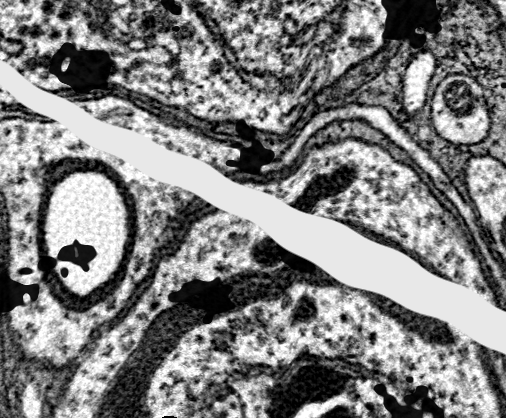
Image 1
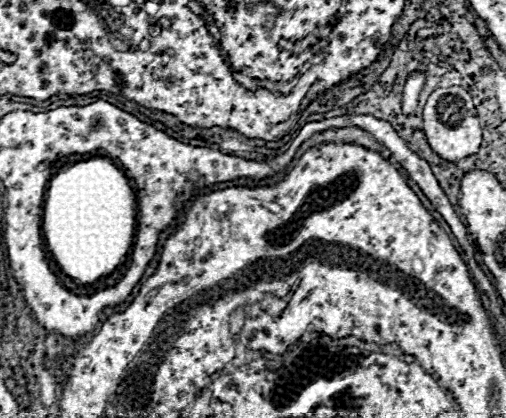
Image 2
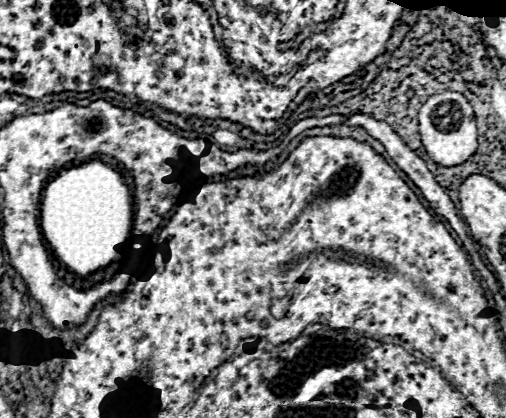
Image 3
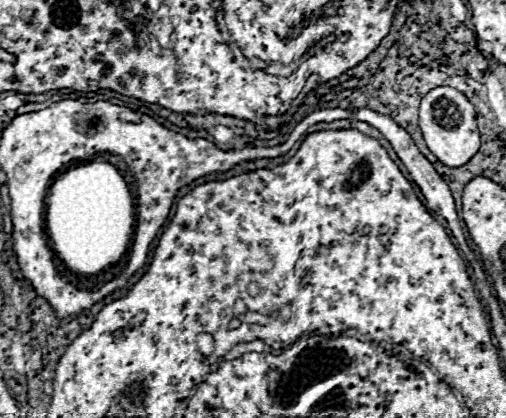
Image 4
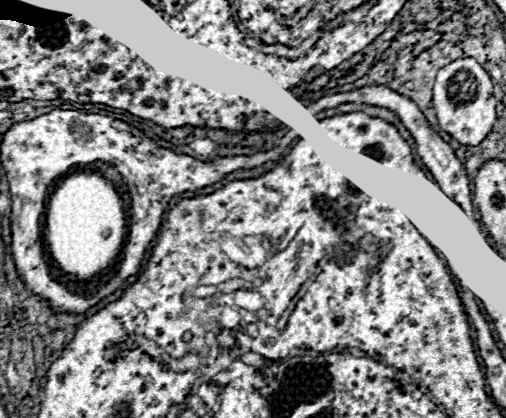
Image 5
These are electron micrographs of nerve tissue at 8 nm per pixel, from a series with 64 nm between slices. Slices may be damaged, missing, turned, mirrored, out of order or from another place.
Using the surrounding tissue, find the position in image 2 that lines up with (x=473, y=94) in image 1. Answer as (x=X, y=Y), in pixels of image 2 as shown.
(x=466, y=104)

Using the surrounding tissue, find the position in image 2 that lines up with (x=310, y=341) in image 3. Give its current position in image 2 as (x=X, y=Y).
(x=307, y=349)

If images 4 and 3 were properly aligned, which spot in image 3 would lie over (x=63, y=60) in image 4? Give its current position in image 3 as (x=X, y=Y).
(x=63, y=57)

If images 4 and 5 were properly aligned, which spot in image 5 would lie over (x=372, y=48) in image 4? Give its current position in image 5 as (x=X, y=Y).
(x=386, y=26)

